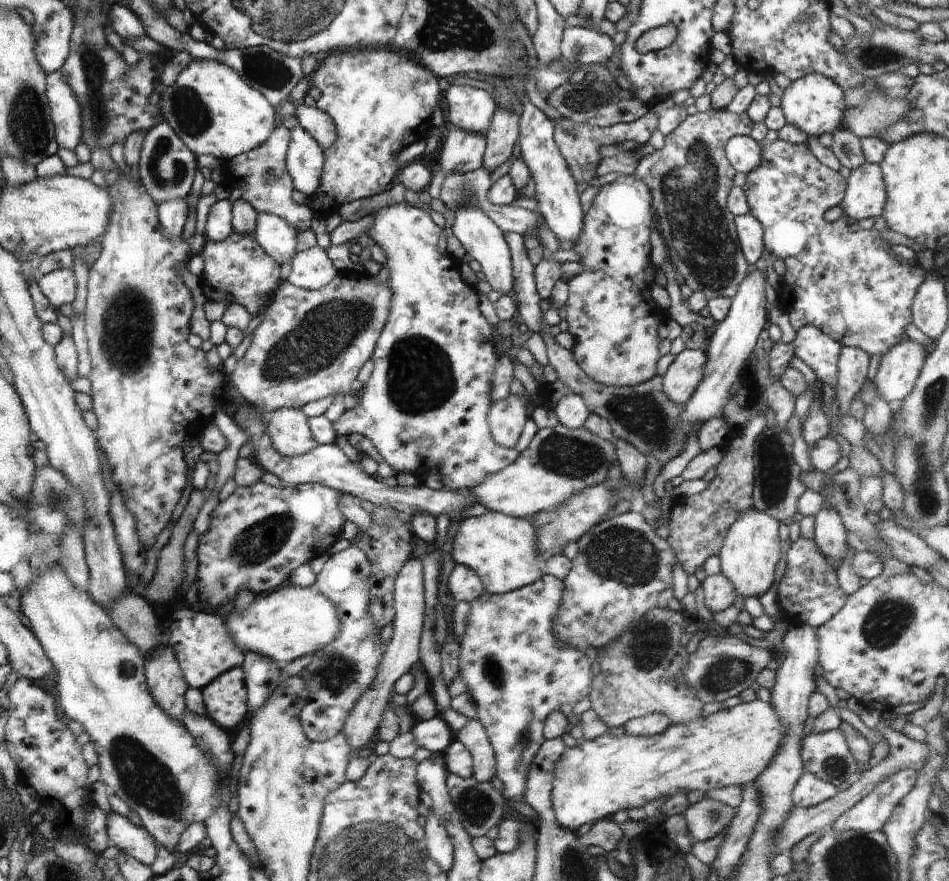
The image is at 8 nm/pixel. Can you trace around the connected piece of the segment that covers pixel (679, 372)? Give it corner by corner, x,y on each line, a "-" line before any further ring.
685,349
662,376
662,390
674,403
685,405
703,380
707,355
701,349

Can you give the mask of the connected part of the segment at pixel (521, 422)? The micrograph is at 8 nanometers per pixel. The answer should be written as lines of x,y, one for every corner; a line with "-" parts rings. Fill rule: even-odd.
512,394
504,400
494,402
489,411
488,423
496,444
514,449
528,419
525,404
524,398

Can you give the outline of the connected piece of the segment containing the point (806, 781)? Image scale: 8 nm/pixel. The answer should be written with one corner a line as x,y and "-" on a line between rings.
804,770
791,793
794,807
816,807
833,798
837,788
818,779
814,774

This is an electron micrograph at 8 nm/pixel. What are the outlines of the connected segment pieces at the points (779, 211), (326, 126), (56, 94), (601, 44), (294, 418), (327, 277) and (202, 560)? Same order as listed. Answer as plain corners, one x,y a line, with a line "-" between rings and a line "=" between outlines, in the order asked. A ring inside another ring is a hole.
778,139
772,144
766,144
766,146
760,146
761,148
761,164
752,170
746,176
746,184
741,187
744,195
747,199
747,204
750,213
760,222
763,231
763,244
765,249
774,254
784,262
786,265
786,273
783,276
784,285
788,286
790,294
792,294
792,306
790,306
790,311
787,312
788,318
790,319
790,324
795,330
802,327
803,325
816,326
826,334
831,340
839,342
839,344
844,347
853,347
862,350
870,359
872,357
881,357
888,350
891,350
896,344
907,340
906,330
907,327
912,323
911,320
911,305
913,299
915,298
918,288
925,282
927,277
927,272
920,266
916,260
909,260
903,262
896,262
889,254
890,244
885,242
882,238
882,233
875,229
850,232
849,226
847,224
847,217
840,216
836,222
827,222
823,216
824,212
829,208
834,206
839,206
841,200
844,197
847,183
845,179
839,174
826,166
823,166
811,153
805,144
794,145
784,140
=
302,103
296,104
296,119
299,127
306,130
320,147
328,149
336,140
333,121
317,107
311,108
=
47,73
46,96
51,122
56,128
56,143
60,149
74,150
82,141
82,111
74,91
63,80
63,75
=
570,27
563,31
561,57
570,64
600,64
605,66
619,42
591,28
=
281,407
268,414
266,420
268,435
279,454
296,457
318,445
312,437
309,419
301,409
=
318,245
297,252
291,259
291,263
292,273
288,276
287,282
305,290
319,290
339,274
325,250
=
259,481
249,488
236,488
212,512
210,529
200,536
196,550
198,592
200,596
204,594
206,604
218,606
233,602
241,587
248,586
254,594
260,594
289,584
289,575
300,565
311,563
318,556
318,547
329,547
340,540
346,520
338,510
338,496
340,493
335,489
323,487
322,484
275,488

